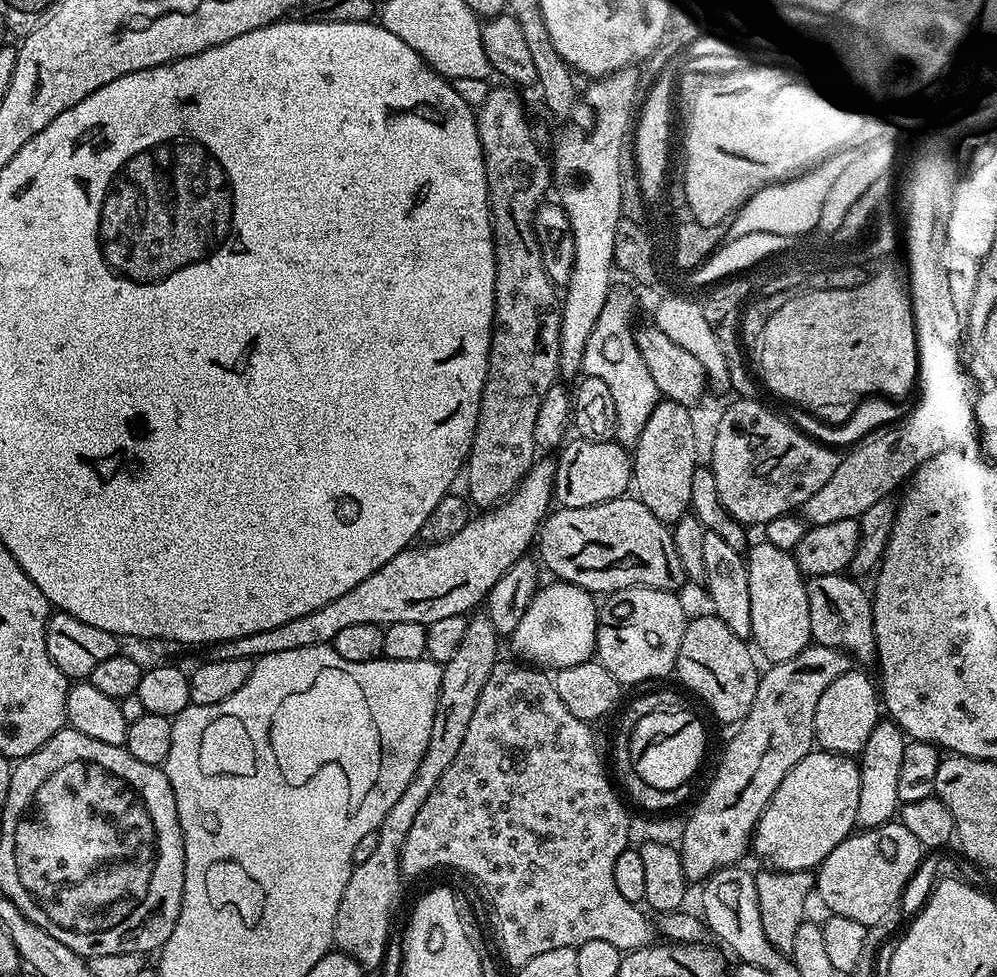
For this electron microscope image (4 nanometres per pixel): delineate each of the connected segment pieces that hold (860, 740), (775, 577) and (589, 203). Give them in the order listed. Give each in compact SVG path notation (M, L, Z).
M850 670L826 690L822 690L822 698L818 698L818 710L814 710L814 740L823 751L836 752L839 756L859 757L866 746L866 738L874 734L874 726L882 719L882 696L877 685L864 672Z
M765 540L754 544L747 549L745 557L750 591L751 639L757 653L762 658L764 656L767 663L780 664L796 657L811 643L807 585L791 553L771 546Z
M631 71L615 72L612 76L596 78L591 81L588 89L583 89L582 104L592 108L592 125L583 132L576 128L573 132L564 132L556 140L556 149L552 152L553 164L550 164L550 172L560 181L556 184L556 192L561 196L558 207L568 219L568 230L572 237L572 273L566 287L562 292L562 303L559 305L560 313L560 376L572 376L581 371L586 352L586 342L590 340L590 334L598 322L598 314L602 314L605 304L609 303L608 287L612 284L612 272L614 273L614 234L616 228L622 223L620 216L620 203L624 200L624 139L630 136L630 129L634 124L634 109L638 104L636 87L640 80L631 76Z

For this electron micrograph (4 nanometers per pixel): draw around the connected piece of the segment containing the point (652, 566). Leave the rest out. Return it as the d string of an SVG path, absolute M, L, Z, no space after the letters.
M632 494L598 506L557 507L549 511L540 525L538 548L539 544L539 563L548 567L557 581L585 588L593 594L671 585L674 553L669 525L654 518Z

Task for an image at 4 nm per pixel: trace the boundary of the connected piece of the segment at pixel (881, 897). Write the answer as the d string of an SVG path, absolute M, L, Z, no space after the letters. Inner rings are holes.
M889 822L877 828L866 828L853 831L851 836L838 842L830 854L820 863L814 872L814 889L822 894L823 901L829 906L831 915L842 918L854 918L854 922L862 922L866 926L880 924L892 912L892 907L900 900L904 887L912 880L912 875L921 867L920 855L922 849L918 838L906 830L906 826L899 822Z

